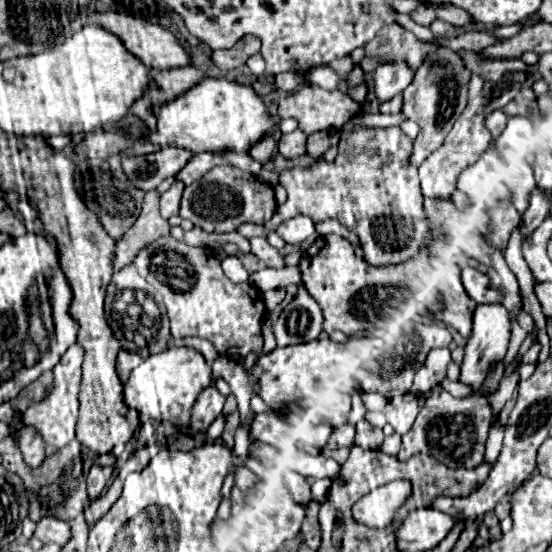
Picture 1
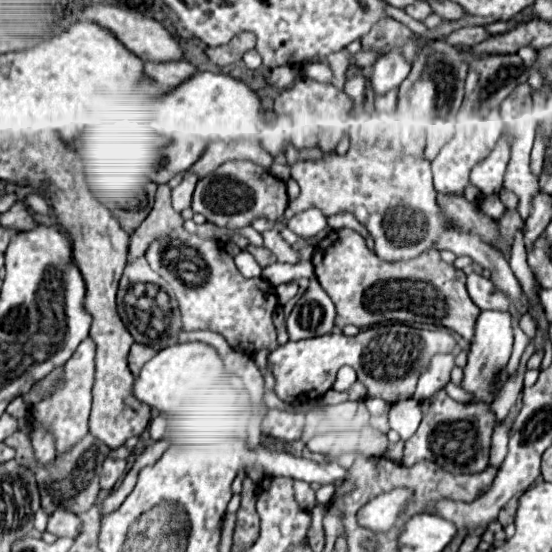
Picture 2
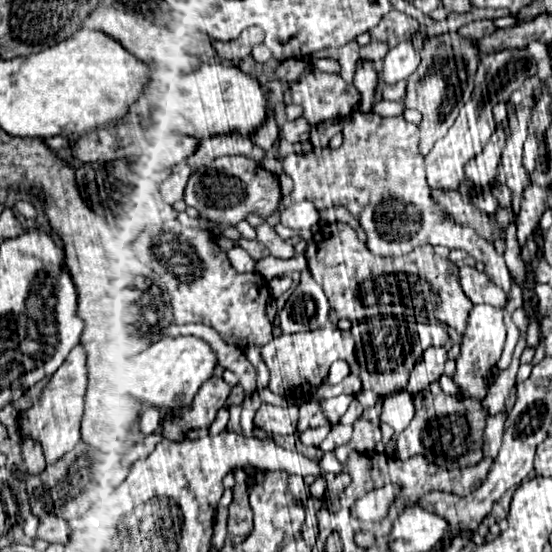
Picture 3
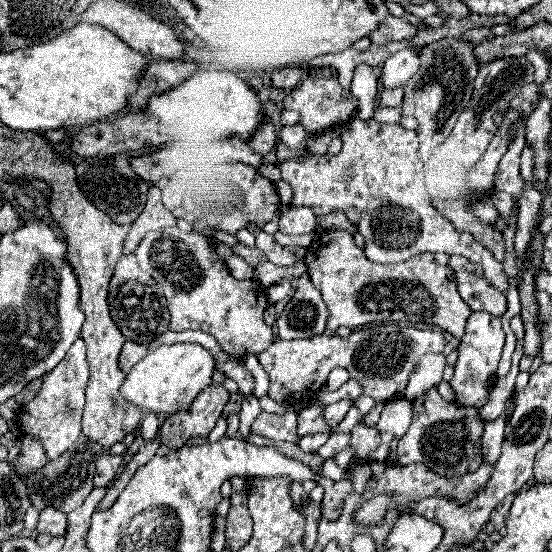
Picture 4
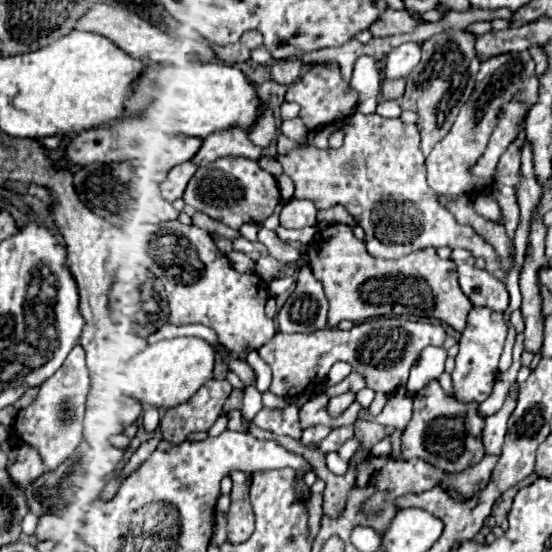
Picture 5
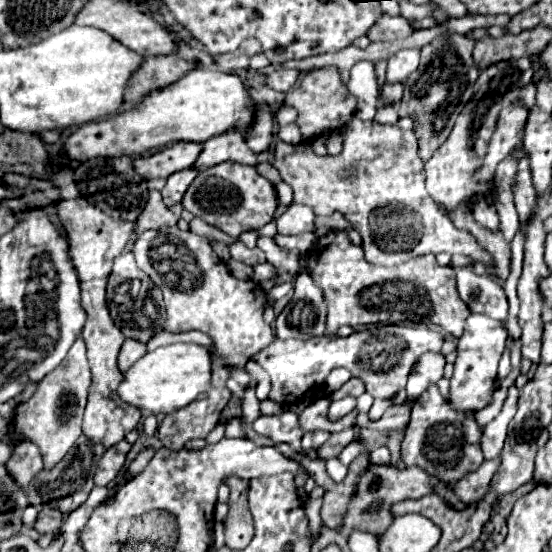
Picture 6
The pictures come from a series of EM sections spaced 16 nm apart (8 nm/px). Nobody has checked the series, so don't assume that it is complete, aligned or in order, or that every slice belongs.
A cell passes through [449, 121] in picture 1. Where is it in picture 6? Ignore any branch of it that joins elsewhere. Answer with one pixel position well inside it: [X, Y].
[443, 85]

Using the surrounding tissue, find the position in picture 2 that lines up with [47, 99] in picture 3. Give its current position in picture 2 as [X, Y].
[40, 93]

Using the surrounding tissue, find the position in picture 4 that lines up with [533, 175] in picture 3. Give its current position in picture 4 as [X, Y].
[532, 182]

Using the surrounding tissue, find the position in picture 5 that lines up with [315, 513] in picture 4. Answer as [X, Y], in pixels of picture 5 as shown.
[316, 507]

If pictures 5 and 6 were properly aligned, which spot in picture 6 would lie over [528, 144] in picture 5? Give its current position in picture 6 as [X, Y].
[527, 150]

